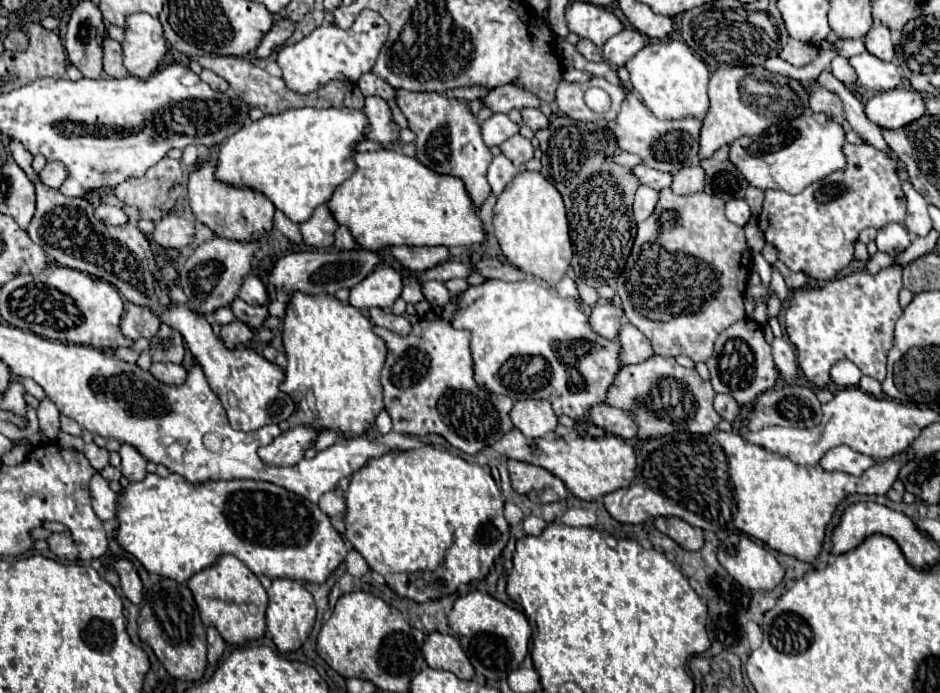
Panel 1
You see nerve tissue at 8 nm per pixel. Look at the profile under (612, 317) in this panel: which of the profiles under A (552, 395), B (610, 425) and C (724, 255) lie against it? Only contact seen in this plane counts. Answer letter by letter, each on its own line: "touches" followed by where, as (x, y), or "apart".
A: touches (597, 331)
B: apart
C: touches (623, 313)

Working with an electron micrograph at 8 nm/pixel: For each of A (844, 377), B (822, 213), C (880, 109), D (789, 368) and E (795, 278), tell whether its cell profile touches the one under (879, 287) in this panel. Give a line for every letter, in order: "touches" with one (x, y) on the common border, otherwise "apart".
A: touches (842, 360)
B: touches (835, 277)
C: apart
D: touches (795, 353)
E: touches (800, 286)

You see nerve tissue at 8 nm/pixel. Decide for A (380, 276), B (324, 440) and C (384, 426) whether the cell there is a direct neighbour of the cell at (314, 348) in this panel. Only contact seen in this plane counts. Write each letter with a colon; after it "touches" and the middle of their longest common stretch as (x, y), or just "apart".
A: touches (356, 307)
B: touches (332, 430)
C: touches (376, 414)

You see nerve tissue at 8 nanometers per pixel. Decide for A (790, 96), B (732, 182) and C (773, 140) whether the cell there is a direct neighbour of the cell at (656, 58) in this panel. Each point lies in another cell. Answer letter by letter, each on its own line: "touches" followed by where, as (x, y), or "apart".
A: touches (707, 96)
B: apart
C: apart

